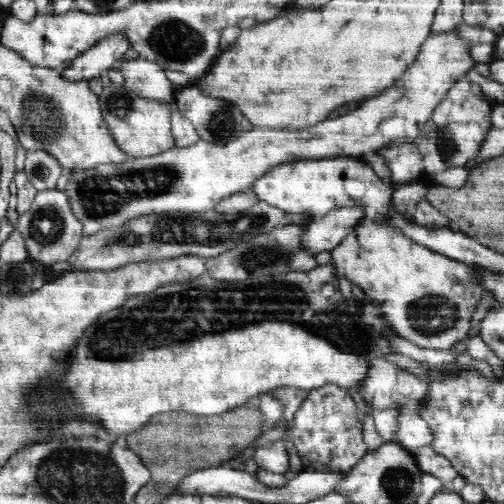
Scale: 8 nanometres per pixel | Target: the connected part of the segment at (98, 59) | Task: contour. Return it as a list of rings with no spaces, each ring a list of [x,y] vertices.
[[[123,32],[104,36],[104,40],[80,54],[69,67],[60,68],[59,75],[67,80],[85,81],[100,77],[117,64],[128,48],[129,42]]]

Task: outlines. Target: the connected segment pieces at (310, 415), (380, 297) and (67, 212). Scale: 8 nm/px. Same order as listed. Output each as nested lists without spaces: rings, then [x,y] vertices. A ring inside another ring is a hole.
[[[324,385],[309,391],[295,412],[290,432],[304,472],[348,472],[368,454],[356,412],[356,402],[344,388]]]
[[[371,215],[360,219],[340,245],[331,249],[331,254],[331,264],[335,265],[337,278],[346,276],[351,284],[356,284],[367,292],[373,302],[382,306],[383,316],[391,323],[391,327],[412,344],[417,344],[420,348],[446,350],[452,348],[456,342],[468,338],[472,312],[485,291],[483,284],[479,282],[479,273],[471,265],[417,244],[404,237],[395,227],[376,221]]]
[[[63,190],[38,191],[30,208],[17,218],[16,230],[22,233],[29,260],[39,267],[50,268],[56,262],[68,260],[83,238],[83,223],[71,208],[70,196]]]

